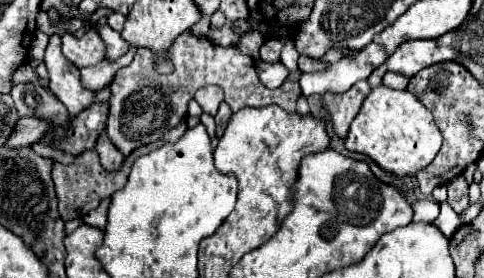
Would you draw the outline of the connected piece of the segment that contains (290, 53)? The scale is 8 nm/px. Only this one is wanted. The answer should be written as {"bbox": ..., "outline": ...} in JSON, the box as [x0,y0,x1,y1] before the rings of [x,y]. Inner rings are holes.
{"bbox":[281,41,301,81],"outline":[[[291,41],[285,43],[285,47],[283,47],[283,51],[281,51],[281,63],[289,69],[289,77],[287,77],[287,79],[299,81],[301,71],[299,71],[299,67],[297,67],[297,59],[299,59],[299,53],[297,53],[295,45],[293,45]]]}

